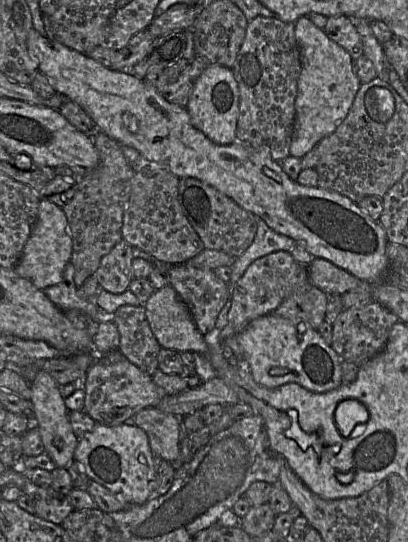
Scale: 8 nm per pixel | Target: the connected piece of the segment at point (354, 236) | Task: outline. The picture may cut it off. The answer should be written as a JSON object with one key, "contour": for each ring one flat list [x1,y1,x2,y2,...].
{"contour":[[31,28,27,46,38,62,39,71,51,82,56,92,81,106,90,116,96,131,103,132,122,146,133,147,150,162,165,165,178,178,198,179,231,198,242,209,261,218,275,232,302,244,316,258,328,260,340,269,364,282,381,280,388,266,388,239,384,228,349,198,319,187,302,186,285,174,280,164,263,148,242,141,217,145,197,130,190,121,186,108,167,101,153,86,131,71,105,67,84,53,73,50]]}

